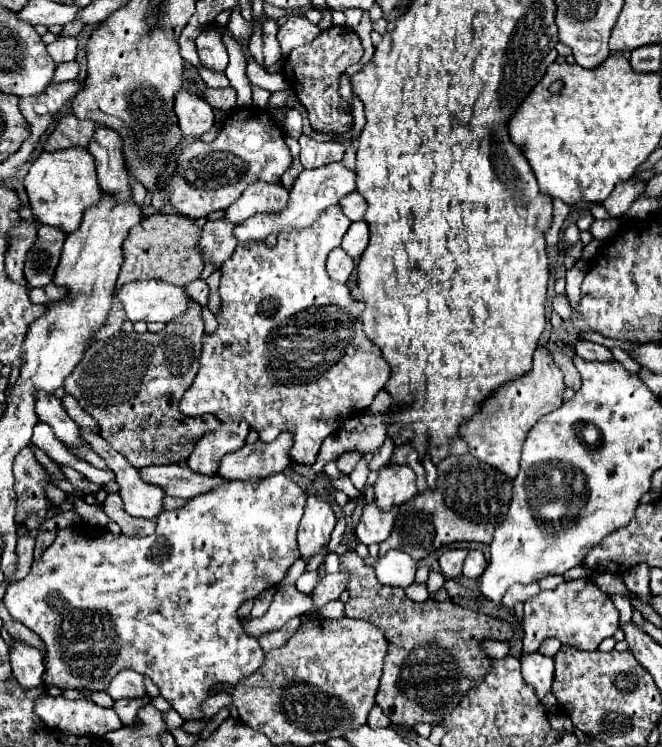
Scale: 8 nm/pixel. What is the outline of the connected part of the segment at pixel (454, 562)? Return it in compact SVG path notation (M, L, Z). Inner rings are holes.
M448 549L440 557L440 569L448 579L456 579L462 575L462 563L464 563L466 551L464 549Z

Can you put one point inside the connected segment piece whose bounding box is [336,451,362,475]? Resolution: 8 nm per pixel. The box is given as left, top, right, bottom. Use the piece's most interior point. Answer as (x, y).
(346, 463)

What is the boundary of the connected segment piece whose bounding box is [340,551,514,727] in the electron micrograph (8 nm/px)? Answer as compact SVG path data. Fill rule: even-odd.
M354 551L340 555L340 569L352 573L346 617L374 623L390 641L390 655L386 655L384 661L376 703L392 723L410 727L416 723L436 725L462 701L470 689L474 689L486 677L492 659L482 647L482 641L496 639L508 643L514 635L508 621L462 609L450 599L444 603L416 603L408 599L402 587L382 585L376 579L374 569Z

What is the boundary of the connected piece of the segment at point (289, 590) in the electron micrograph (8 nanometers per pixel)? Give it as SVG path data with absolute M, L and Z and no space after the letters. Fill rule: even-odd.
M290 585L290 587L278 589L268 611L258 619L246 621L244 629L252 637L262 637L266 633L278 631L288 619L302 615L302 613L312 613L312 611L314 611L314 603L310 595L300 593L294 585Z

